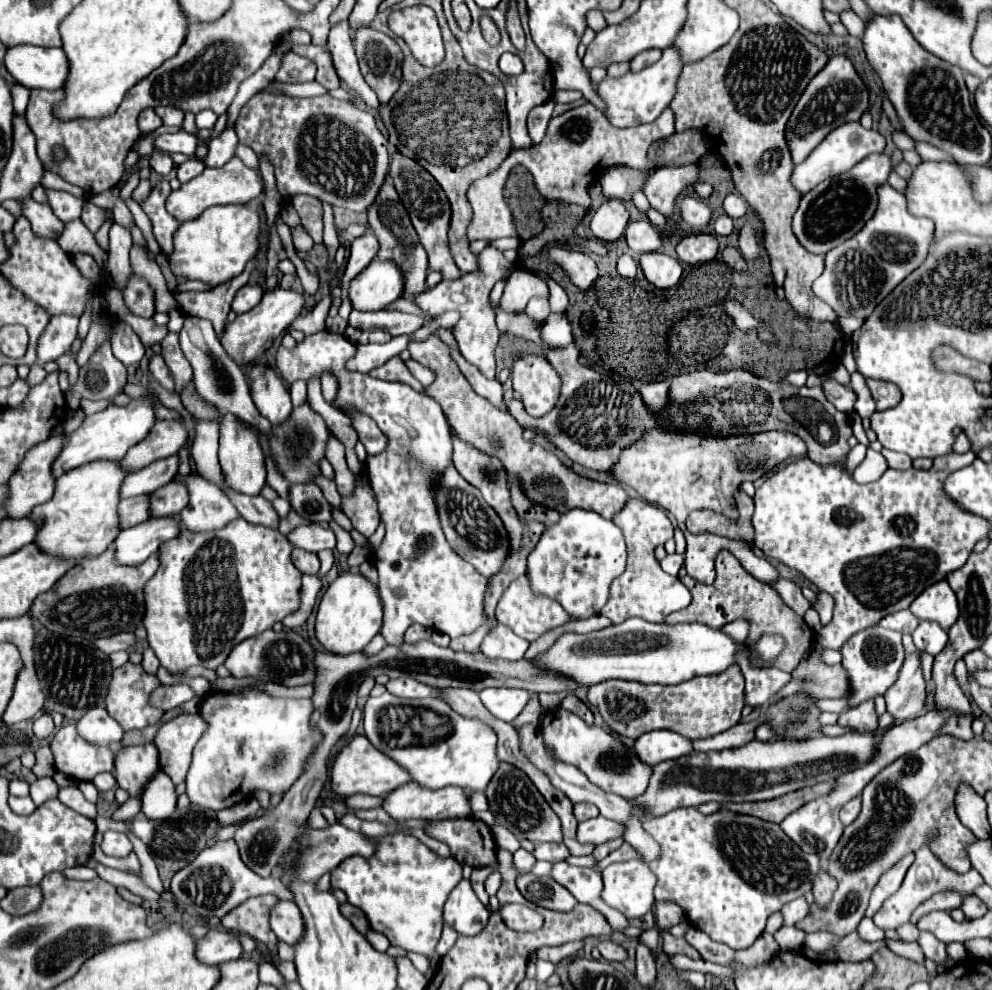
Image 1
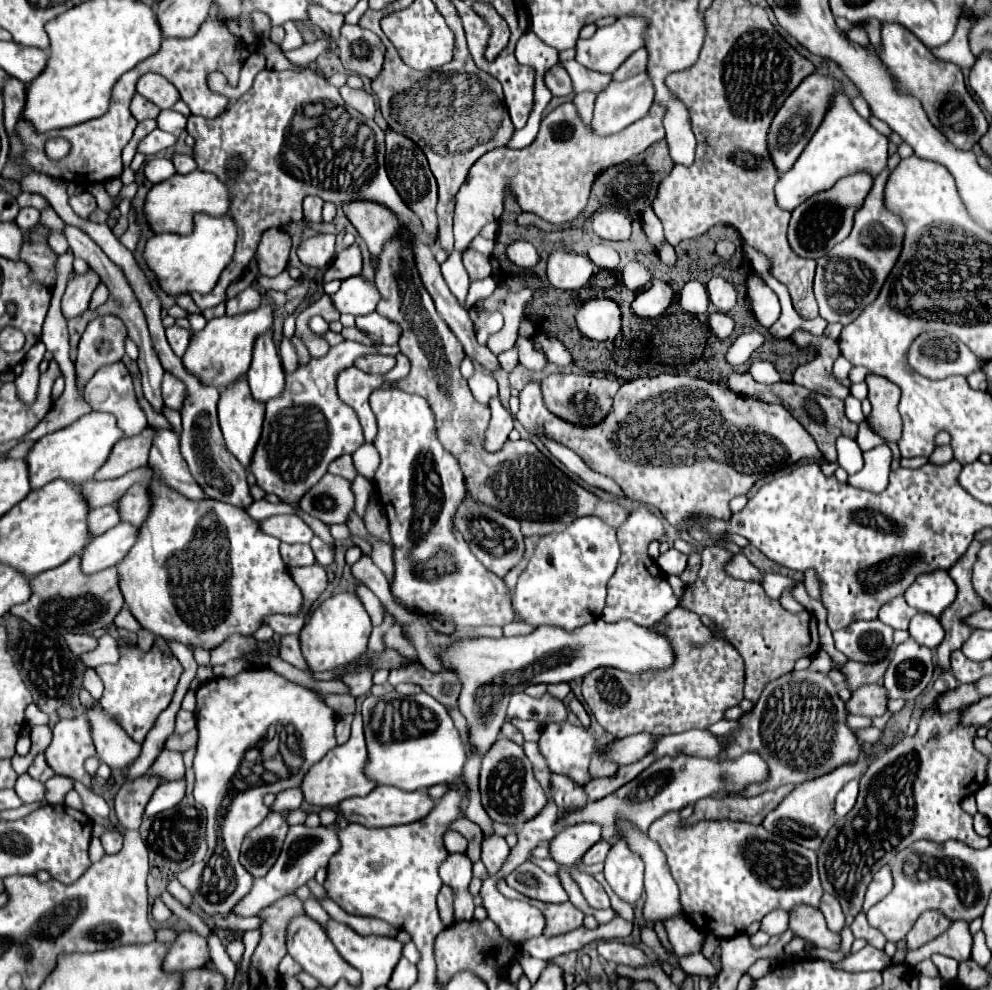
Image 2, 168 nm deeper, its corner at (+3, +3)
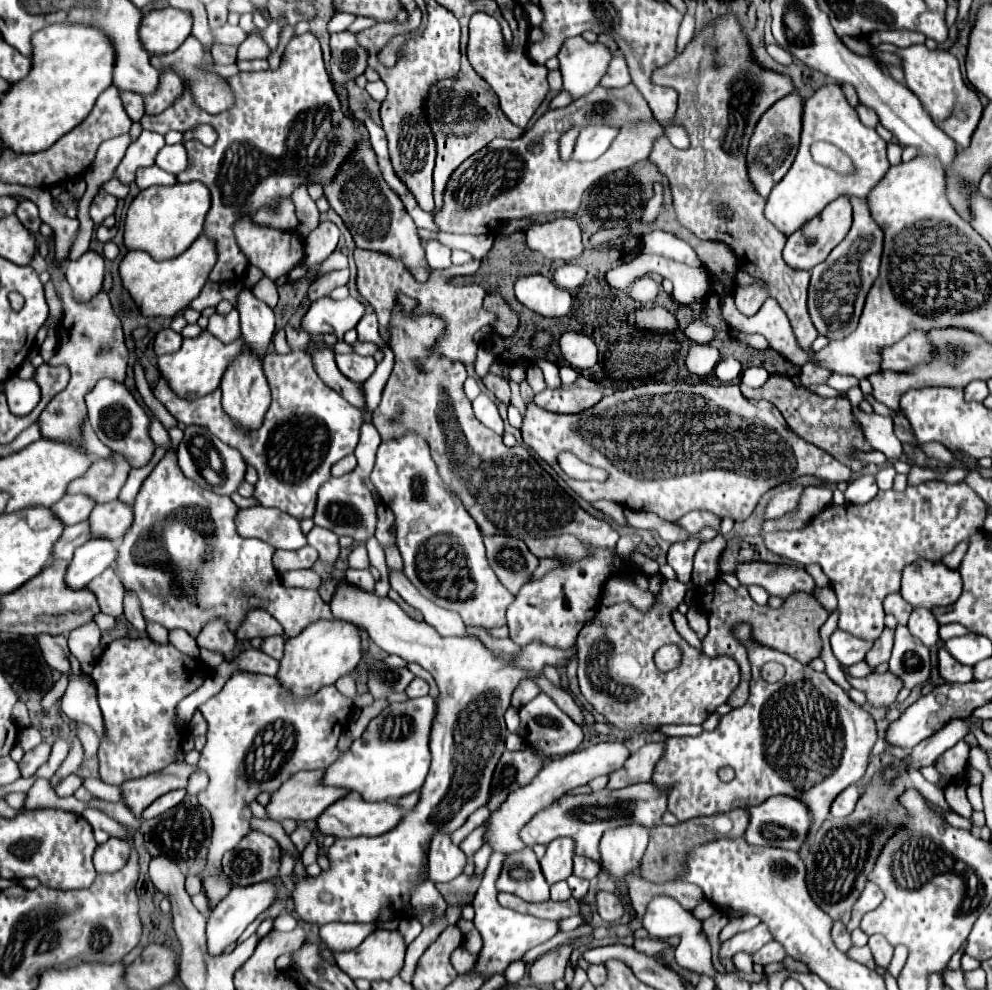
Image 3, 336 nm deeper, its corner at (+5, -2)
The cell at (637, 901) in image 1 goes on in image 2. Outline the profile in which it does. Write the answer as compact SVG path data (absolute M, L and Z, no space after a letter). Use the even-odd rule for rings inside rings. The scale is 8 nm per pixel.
M619 838L605 858L605 878L625 902L633 904L643 894L643 860L627 848L627 840Z

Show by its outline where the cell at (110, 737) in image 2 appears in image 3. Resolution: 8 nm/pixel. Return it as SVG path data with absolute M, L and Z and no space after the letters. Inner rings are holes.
M87 675L69 677L67 691L61 699L61 709L73 723L89 725L99 739L105 737L105 723L101 717L101 709L97 705L95 685L91 677Z

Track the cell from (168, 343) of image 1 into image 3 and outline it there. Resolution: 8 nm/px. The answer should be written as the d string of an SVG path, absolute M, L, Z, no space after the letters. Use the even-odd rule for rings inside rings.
M161 329L155 337L155 353L157 355L167 355L175 353L181 347L181 335L175 333L173 329Z

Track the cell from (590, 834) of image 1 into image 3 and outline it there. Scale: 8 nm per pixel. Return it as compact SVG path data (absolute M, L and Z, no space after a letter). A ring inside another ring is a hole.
M571 837L555 839L547 845L547 853L539 863L549 885L567 879L573 873L573 857L575 857L575 841Z

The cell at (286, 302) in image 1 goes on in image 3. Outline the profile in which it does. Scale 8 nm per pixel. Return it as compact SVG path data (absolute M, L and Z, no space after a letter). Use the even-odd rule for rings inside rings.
M203 331L199 337L183 339L183 345L177 353L159 357L159 373L169 381L169 387L175 389L179 397L185 397L185 399L203 397L213 393L213 389L219 387L223 373L227 371L229 363L233 363L241 355L241 349L243 349L241 337L237 337L231 343L223 343L209 331Z

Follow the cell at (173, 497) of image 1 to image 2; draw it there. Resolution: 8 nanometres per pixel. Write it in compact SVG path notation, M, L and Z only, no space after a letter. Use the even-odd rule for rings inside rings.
M133 484L119 500L119 518L121 522L129 522L141 526L149 514L151 498L145 484Z

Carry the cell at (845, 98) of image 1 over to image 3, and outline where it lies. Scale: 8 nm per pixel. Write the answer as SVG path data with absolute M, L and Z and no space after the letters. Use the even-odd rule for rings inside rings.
M789 93L781 101L777 101L757 123L757 129L753 133L753 141L749 143L749 177L753 177L753 185L757 185L757 191L763 197L769 197L775 183L779 183L789 167L795 161L795 155L799 151L801 141L801 121L803 121L803 97L799 93Z

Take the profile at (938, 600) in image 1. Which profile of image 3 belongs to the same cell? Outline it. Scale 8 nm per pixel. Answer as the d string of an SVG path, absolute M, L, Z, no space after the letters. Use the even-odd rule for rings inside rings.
M915 561L905 567L901 595L913 609L945 607L961 595L961 575L945 569L943 563Z

